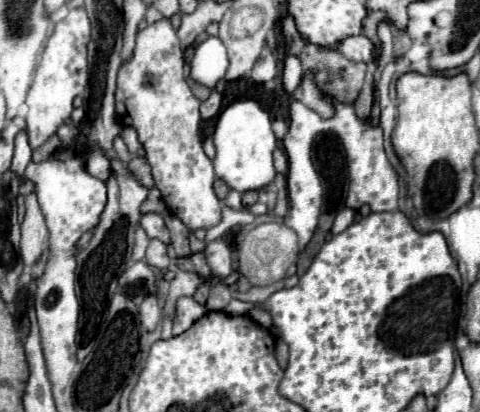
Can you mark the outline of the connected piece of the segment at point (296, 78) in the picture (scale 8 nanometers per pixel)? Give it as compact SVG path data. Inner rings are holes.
M289 54L287 60L285 60L285 64L283 64L283 86L285 86L287 92L293 92L299 86L301 74L303 74L301 60L297 56Z

